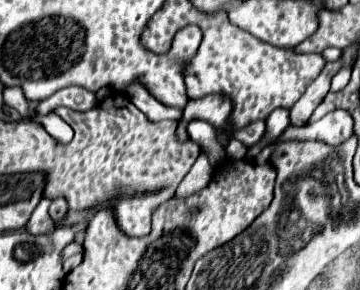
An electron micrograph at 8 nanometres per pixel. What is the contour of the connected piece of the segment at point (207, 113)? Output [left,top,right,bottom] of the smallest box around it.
[178,95,232,141]

